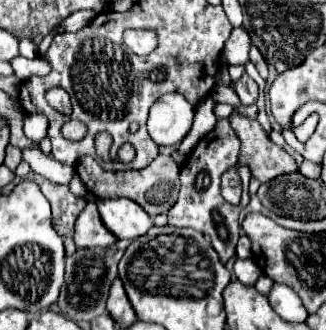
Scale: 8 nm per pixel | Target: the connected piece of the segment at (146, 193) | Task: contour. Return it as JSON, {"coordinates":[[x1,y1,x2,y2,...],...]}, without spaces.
{"coordinates":[[157,155,155,161,151,161,145,169,139,171,105,171,93,157,81,157,77,159,75,167,79,179,87,187,89,193,95,197,129,197,135,203,139,203,151,217,159,213,167,213,179,195,179,165,169,155]]}

